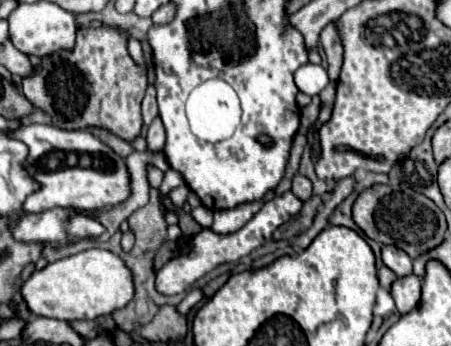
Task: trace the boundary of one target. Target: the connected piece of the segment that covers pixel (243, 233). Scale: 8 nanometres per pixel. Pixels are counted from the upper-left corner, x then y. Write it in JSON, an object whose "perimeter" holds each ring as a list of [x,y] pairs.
{"perimeter":[[[286,192],[274,200],[264,202],[264,206],[260,208],[258,214],[254,214],[254,218],[238,232],[228,234],[228,236],[220,236],[214,234],[210,228],[204,228],[200,234],[196,234],[192,238],[192,252],[188,256],[176,256],[172,258],[162,270],[158,270],[156,274],[156,288],[162,294],[180,294],[186,288],[190,288],[196,280],[200,280],[206,272],[210,272],[212,268],[216,268],[218,264],[226,264],[226,262],[238,262],[242,256],[248,256],[254,248],[262,246],[272,232],[282,226],[284,222],[288,222],[292,216],[296,216],[302,210],[302,200],[298,200],[292,192]]]}

